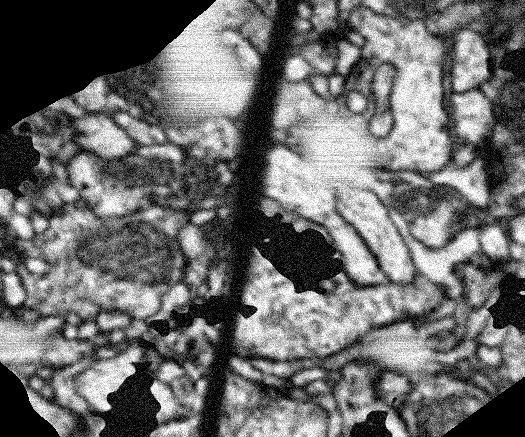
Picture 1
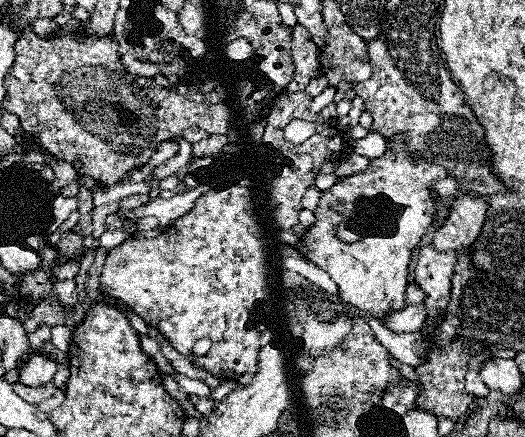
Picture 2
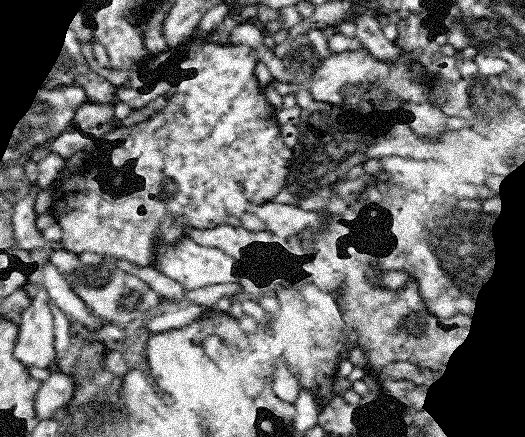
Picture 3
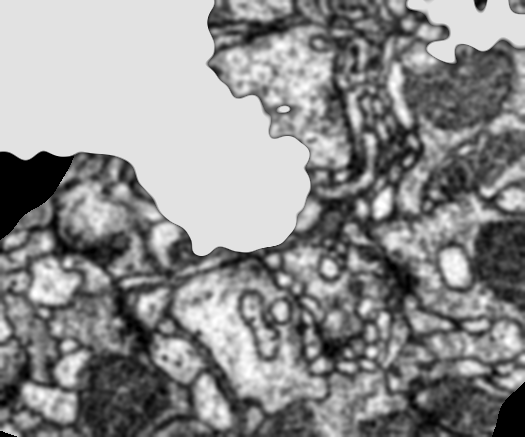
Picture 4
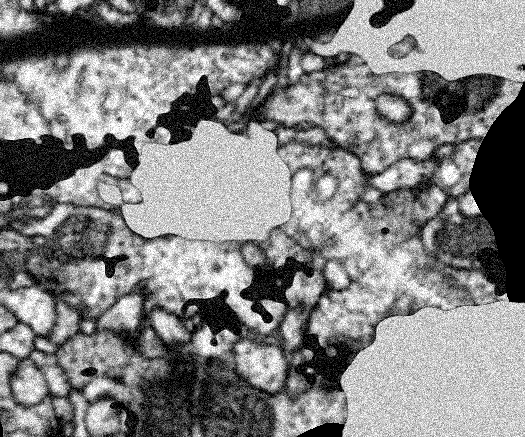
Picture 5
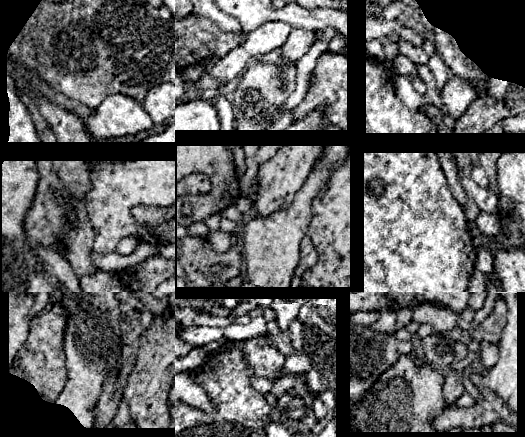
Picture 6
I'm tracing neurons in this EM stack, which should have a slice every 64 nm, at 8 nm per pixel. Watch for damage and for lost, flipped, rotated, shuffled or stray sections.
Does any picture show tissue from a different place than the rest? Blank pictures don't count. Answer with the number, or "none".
none

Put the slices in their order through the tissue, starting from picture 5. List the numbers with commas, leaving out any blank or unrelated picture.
5, 2, 4, 1, 6, 3

